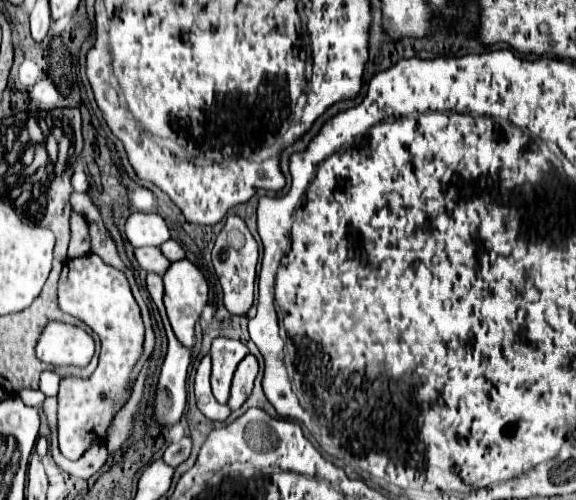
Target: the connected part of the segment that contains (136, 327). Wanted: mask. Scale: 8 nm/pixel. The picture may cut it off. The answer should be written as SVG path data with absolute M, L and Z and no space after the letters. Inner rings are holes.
M96 254L68 258L64 262L58 280L58 306L86 322L102 342L100 362L94 374L88 380L64 378L58 390L58 444L60 452L74 460L80 458L92 442L104 442L106 428L116 412L126 404L130 370L142 354L144 324L126 276L104 264Z

